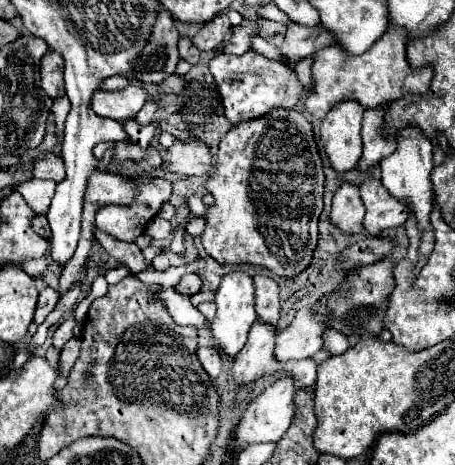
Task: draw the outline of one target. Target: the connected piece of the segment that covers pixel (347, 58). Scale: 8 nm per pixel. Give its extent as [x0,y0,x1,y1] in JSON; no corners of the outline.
[305,27,433,119]

